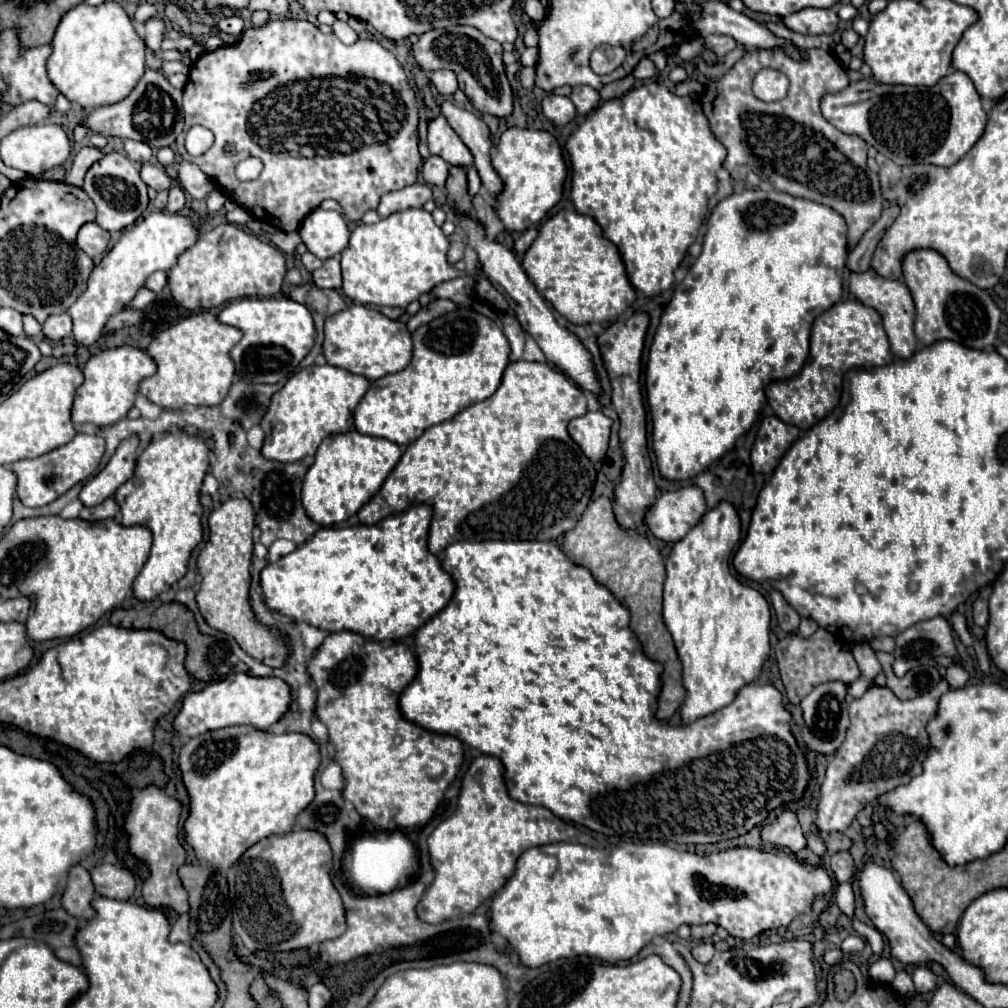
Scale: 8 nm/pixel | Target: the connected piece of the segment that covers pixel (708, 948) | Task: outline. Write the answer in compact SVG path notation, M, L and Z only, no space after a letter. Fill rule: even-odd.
M697 943L693 949L691 949L691 953L693 953L693 957L699 961L699 963L707 963L707 961L711 961L711 957L713 957L713 953L715 953L715 947L711 945L711 943Z

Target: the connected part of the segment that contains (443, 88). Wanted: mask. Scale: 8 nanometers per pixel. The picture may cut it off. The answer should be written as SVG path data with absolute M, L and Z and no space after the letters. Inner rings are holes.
M433 71L431 81L441 95L453 95L457 91L457 77L453 71Z

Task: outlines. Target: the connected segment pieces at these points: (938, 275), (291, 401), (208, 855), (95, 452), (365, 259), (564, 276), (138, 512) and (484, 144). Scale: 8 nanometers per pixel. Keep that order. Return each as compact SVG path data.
M931 249L911 251L903 259L903 279L913 295L917 307L915 335L921 343L935 343L941 339L955 341L969 349L991 349L995 343L1001 311L987 291L955 275L945 257Z
M311 365L295 373L281 391L271 397L267 411L261 417L265 441L261 455L271 461L293 463L315 455L319 443L333 433L353 429L353 409L369 389L369 381L345 369L331 365Z
M249 725L225 727L189 739L179 751L179 769L189 793L189 817L183 823L185 841L195 849L199 863L225 873L251 845L269 837L285 835L293 829L297 813L313 801L313 775L321 763L319 747L301 733L271 735Z
M77 433L69 443L41 455L35 459L23 459L11 465L11 471L17 475L17 497L27 507L43 507L55 501L59 495L69 491L73 485L91 477L105 453L105 441L99 435Z
M405 209L391 213L375 225L357 225L349 247L341 253L343 293L361 305L407 307L411 301L429 293L435 285L459 277L459 271L447 263L449 239L435 225L431 213L423 209Z
M559 211L557 215L549 217L541 225L533 245L525 251L521 267L531 277L541 295L553 305L553 309L573 325L611 323L635 301L635 289L627 279L625 265L619 257L617 247L611 241L603 239L601 227L589 215L581 215L577 211Z
M165 433L155 437L135 463L133 483L125 481L113 495L121 509L121 525L143 525L153 533L149 559L133 583L133 595L139 601L151 601L161 591L177 583L187 571L191 551L203 539L199 489L209 469L209 447L195 435Z
M441 101L441 113L449 121L449 125L455 129L455 133L461 137L461 141L471 149L475 157L475 167L481 175L481 181L485 189L495 197L501 191L501 179L495 173L489 151L491 151L491 135L485 121L477 115L473 115L467 109L461 109L453 105L451 101Z

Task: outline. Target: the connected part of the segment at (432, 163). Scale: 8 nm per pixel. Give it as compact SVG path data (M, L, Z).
M431 155L431 157L423 163L421 173L423 173L423 179L425 179L427 183L441 187L441 185L445 185L445 181L447 181L449 165L447 165L441 157L433 157L433 155Z

